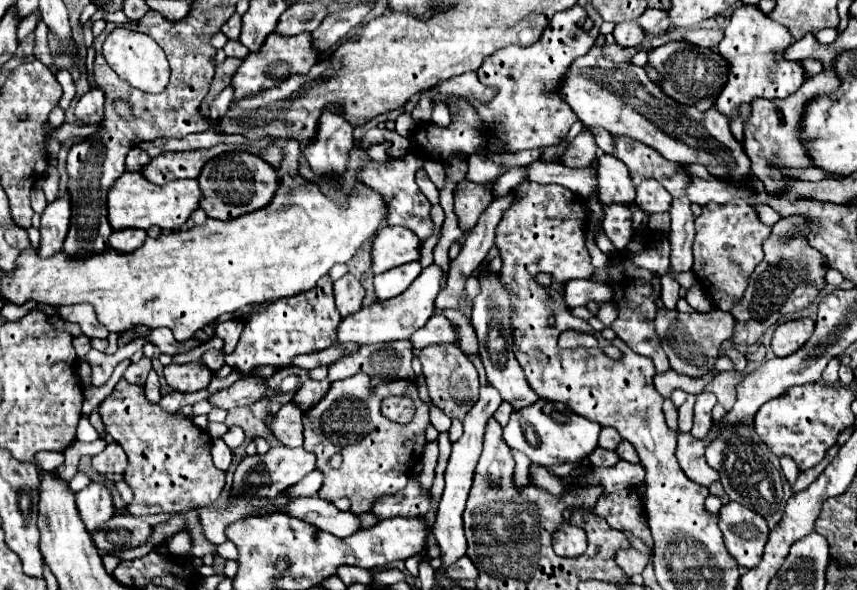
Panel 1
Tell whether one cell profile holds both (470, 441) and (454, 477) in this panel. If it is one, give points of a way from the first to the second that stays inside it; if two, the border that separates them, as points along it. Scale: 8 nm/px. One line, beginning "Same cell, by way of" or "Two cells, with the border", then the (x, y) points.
Same cell, by way of (463, 459)

